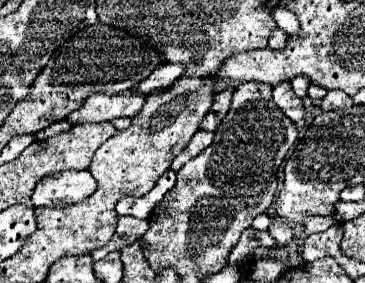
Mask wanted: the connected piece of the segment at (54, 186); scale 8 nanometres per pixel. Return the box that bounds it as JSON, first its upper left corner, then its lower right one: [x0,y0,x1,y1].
[32,170,96,206]

